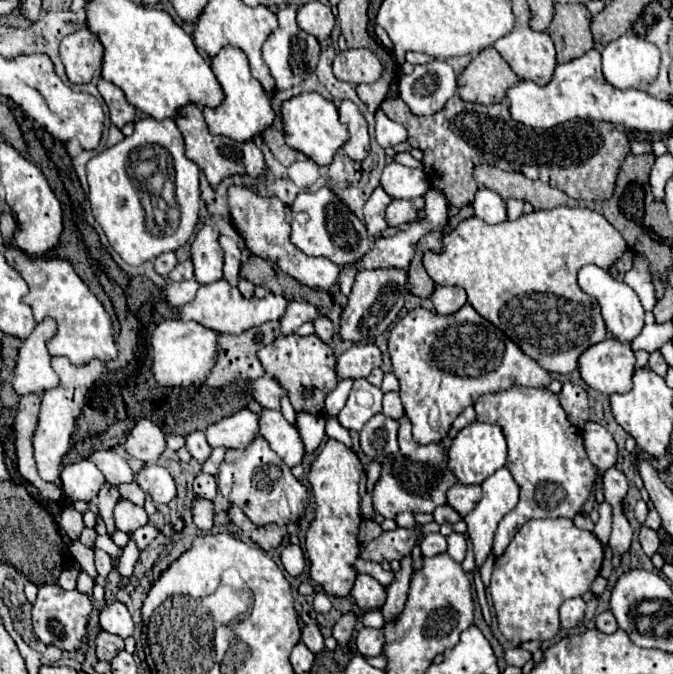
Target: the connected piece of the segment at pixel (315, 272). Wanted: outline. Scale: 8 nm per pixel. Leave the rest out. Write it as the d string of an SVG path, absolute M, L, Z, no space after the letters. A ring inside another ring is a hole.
M230 186L228 188L228 202L230 202L230 214L232 220L240 232L240 236L246 242L246 248L266 260L272 260L274 264L280 266L286 274L296 278L300 284L306 284L310 288L320 288L328 290L338 284L342 266L334 264L328 258L312 258L300 252L292 242L290 242L290 218L288 218L288 208L280 204L276 198L268 196L258 196L256 192L242 188L242 186Z

